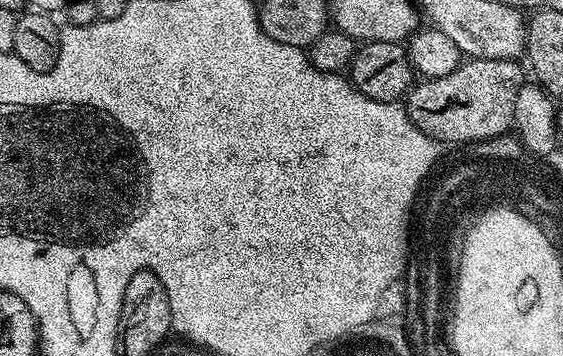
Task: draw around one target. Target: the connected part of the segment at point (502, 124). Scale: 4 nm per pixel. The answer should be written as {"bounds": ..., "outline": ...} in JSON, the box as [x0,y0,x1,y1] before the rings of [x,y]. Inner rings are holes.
{"bounds":[405,58,524,143],"outline":[[[470,58],[463,61],[462,65],[456,68],[456,72],[448,72],[448,76],[419,81],[405,99],[406,113],[410,115],[416,128],[420,128],[428,137],[439,143],[484,143],[489,138],[505,135],[514,124],[516,92],[520,92],[524,84],[522,70],[518,65],[512,58]]]}

